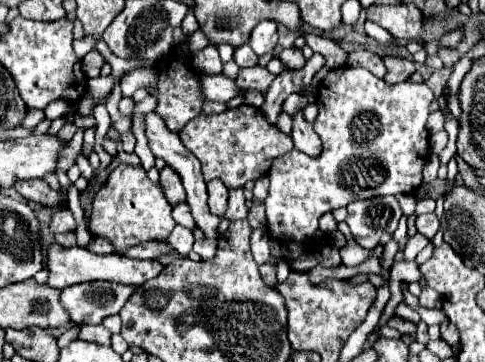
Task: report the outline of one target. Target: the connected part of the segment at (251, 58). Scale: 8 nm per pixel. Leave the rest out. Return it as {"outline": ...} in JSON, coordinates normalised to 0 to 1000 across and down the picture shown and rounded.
{"outline":[[[499,122],[482,138],[482,171],[491,177],[491,188],[520,188],[532,177],[532,155],[511,122]]]}

